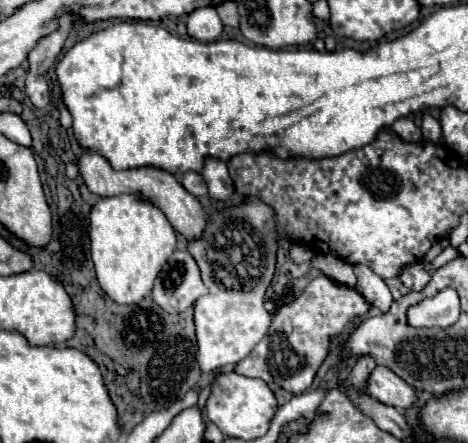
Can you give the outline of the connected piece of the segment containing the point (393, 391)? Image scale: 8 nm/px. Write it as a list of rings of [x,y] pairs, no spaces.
[[[376,366],[374,372],[370,374],[368,394],[386,406],[394,406],[394,408],[402,408],[402,410],[414,406],[414,402],[418,400],[416,390],[384,366]]]

